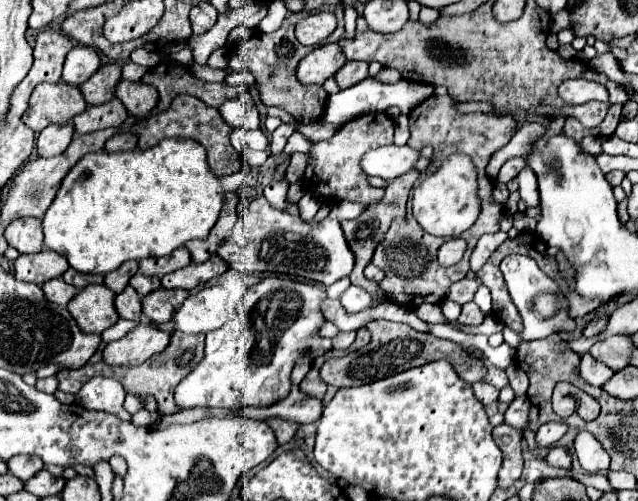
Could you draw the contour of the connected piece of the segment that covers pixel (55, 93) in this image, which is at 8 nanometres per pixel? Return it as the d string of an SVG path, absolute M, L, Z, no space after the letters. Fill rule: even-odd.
M40 83L30 95L28 109L22 115L22 121L34 131L40 133L50 123L64 125L74 115L86 109L86 101L78 87L66 83Z

